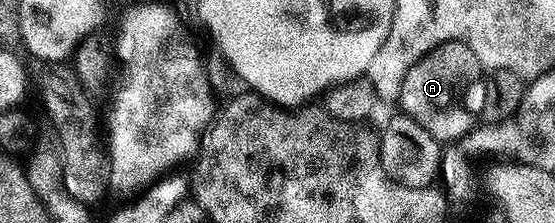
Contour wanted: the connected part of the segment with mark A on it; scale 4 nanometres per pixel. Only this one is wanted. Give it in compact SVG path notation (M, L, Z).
M445 42L432 48L404 76L398 93L397 105L407 118L416 120L424 132L428 132L437 142L457 143L476 126L476 118L470 115L468 107L462 103L462 93L466 85L480 73L480 67L472 48L463 42Z

